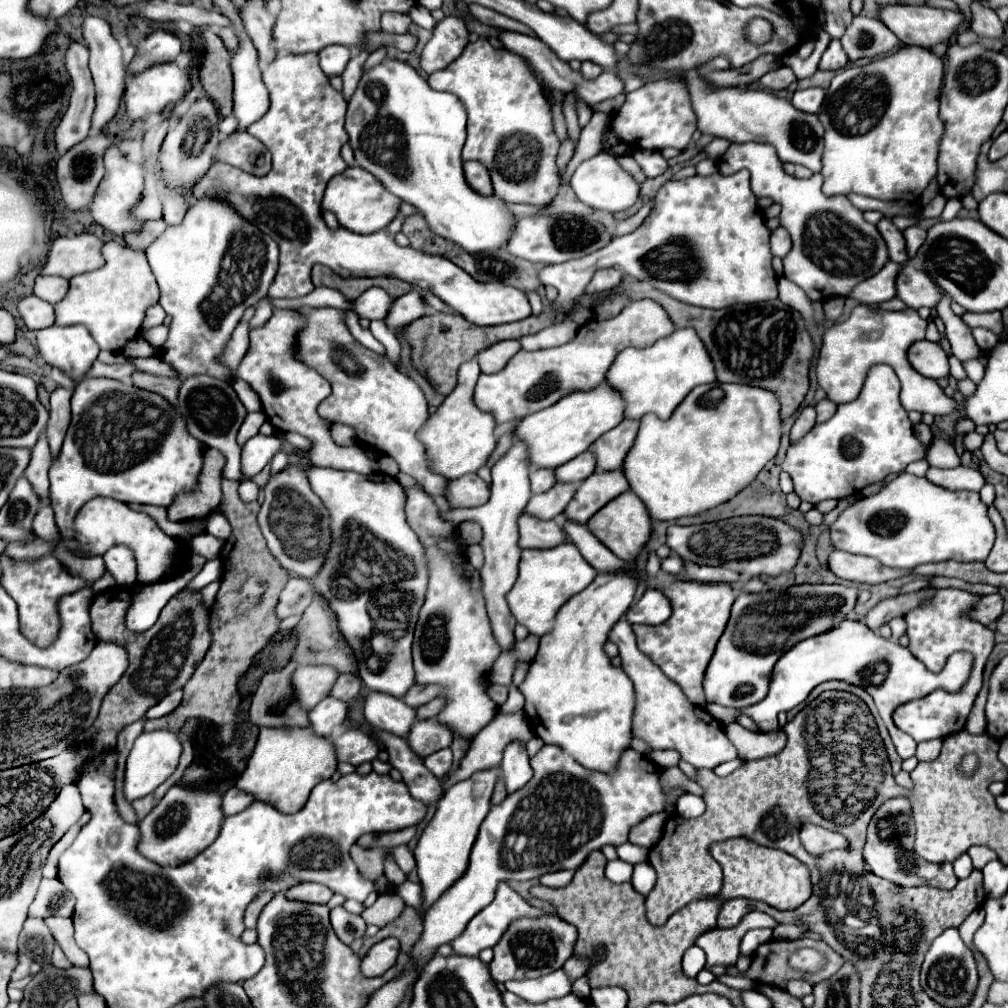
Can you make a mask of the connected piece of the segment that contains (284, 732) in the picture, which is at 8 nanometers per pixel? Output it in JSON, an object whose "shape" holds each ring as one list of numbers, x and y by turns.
{"shape":[[260,728,258,744,256,744,256,748,248,760,244,774,236,782,236,786,240,790,254,794,258,800,266,800,266,802,274,804,284,814,294,814,294,812,304,808,312,788,336,772,336,766,338,766,336,748,334,748,330,738,316,736,310,728]]}

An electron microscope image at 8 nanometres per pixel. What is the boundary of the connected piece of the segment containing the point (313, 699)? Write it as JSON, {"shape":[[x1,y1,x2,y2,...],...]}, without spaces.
{"shape":[[326,664,298,666,292,678,298,702,304,708,314,708,320,700,328,696,338,676,340,672,336,672,336,668,328,668]]}

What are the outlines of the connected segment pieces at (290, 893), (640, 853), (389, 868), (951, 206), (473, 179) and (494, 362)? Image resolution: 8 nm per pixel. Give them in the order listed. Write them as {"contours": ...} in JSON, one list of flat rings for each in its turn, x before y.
{"contours":[[[300,882,292,888,286,890,286,896,290,900,302,900,302,902,312,902,312,904,326,904,332,898,332,890,324,884,316,882]],[[630,842,616,846,616,852,618,852,618,858,620,858,620,860,626,860,626,862,630,862,630,864,646,862,646,858,648,858,648,850,646,850,646,848,636,846,636,844,630,844]],[[386,858,386,878,394,884,400,886,406,880,406,874,396,866,396,862,392,858]],[[948,200,940,218,942,218,942,220,952,220,952,218,956,218,956,216,958,216,958,212,960,212,960,210,962,210,960,200]],[[464,162,464,178,474,192,480,192,482,196,492,194,490,174,488,174,486,166,482,166,480,162]],[[502,340,482,350,480,354,476,354,476,362,480,364,480,370,484,374,494,374,494,372,500,372,518,350,520,350,518,340]]]}

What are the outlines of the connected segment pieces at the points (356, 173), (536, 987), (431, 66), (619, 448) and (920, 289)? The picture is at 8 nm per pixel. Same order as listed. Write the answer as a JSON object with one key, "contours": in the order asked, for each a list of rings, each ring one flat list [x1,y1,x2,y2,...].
{"contours":[[[358,166,348,168,346,174,334,176,328,182,328,188,322,200,322,208,334,212,340,226,358,234,372,234,372,232,378,232,380,228,386,228,398,214,400,204,402,200,398,196,392,196,380,184,380,180,376,180,376,176,372,176,370,172,364,172,364,168,358,168]],[[560,968,556,972,550,972,548,976,534,978,534,980,510,980,504,984,508,992,528,1000,528,1002,544,1002,552,998,560,998,570,994,572,990,572,980,570,976]],[[444,18,434,28,432,38,422,50,420,66,426,74,444,70,466,48,466,22,464,18]],[[622,420,622,424,618,424,592,444,598,470,616,470,624,464,624,456,628,454,632,440,636,440,638,428,640,420]],[[906,264,898,274,896,288,898,298,902,298,910,308,936,308,940,298,944,296,942,290,934,284,934,280,912,264]]]}

